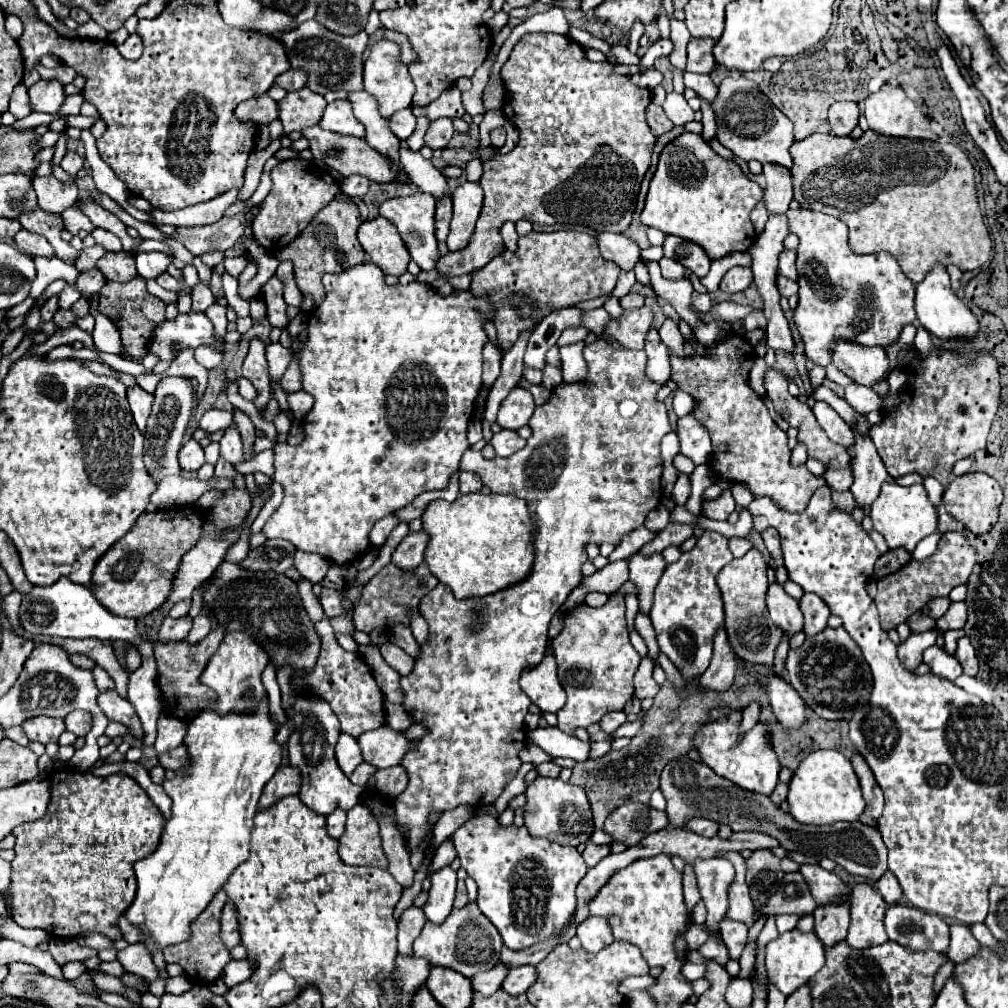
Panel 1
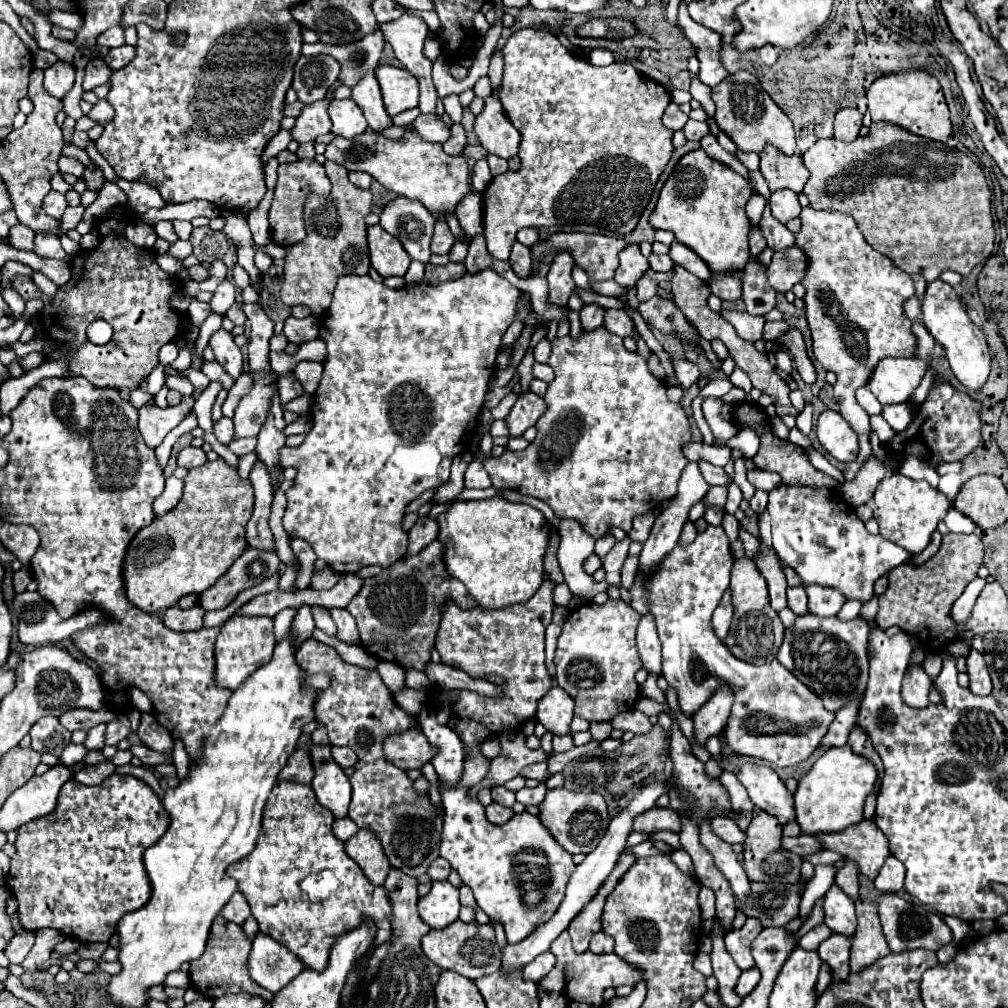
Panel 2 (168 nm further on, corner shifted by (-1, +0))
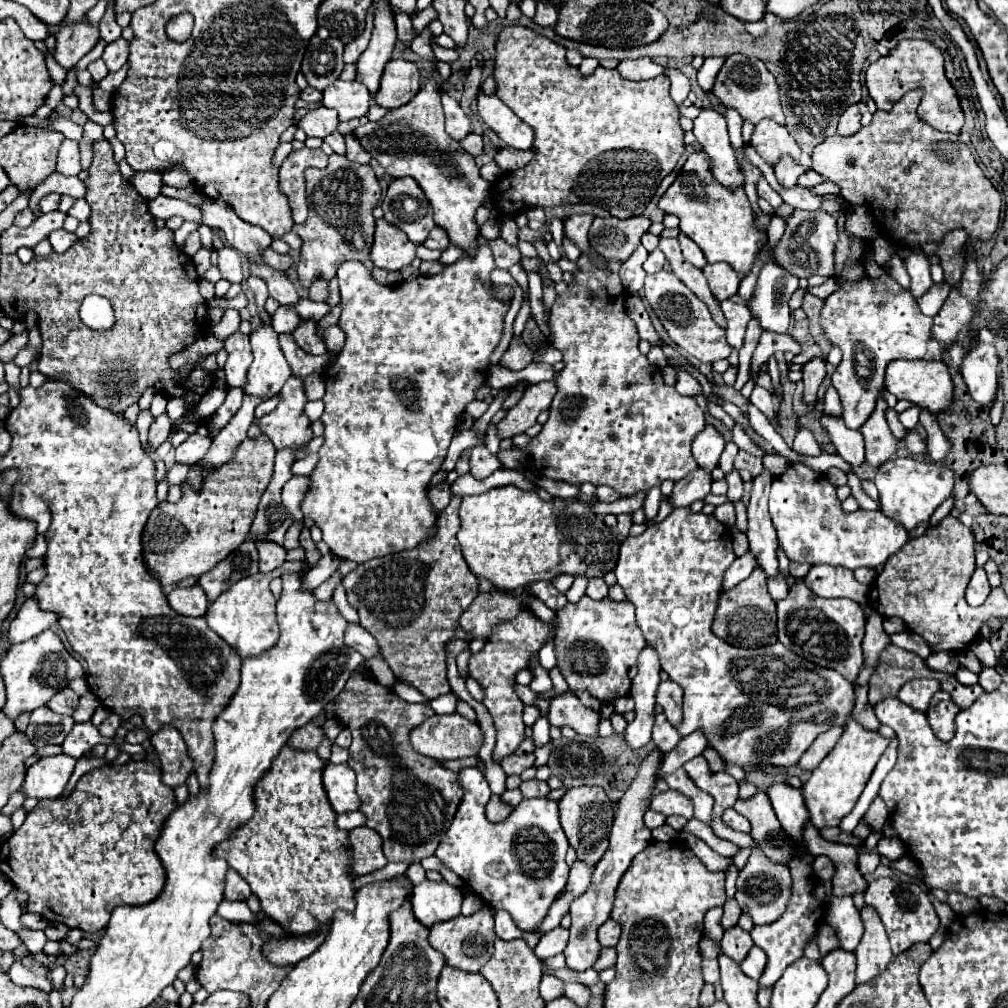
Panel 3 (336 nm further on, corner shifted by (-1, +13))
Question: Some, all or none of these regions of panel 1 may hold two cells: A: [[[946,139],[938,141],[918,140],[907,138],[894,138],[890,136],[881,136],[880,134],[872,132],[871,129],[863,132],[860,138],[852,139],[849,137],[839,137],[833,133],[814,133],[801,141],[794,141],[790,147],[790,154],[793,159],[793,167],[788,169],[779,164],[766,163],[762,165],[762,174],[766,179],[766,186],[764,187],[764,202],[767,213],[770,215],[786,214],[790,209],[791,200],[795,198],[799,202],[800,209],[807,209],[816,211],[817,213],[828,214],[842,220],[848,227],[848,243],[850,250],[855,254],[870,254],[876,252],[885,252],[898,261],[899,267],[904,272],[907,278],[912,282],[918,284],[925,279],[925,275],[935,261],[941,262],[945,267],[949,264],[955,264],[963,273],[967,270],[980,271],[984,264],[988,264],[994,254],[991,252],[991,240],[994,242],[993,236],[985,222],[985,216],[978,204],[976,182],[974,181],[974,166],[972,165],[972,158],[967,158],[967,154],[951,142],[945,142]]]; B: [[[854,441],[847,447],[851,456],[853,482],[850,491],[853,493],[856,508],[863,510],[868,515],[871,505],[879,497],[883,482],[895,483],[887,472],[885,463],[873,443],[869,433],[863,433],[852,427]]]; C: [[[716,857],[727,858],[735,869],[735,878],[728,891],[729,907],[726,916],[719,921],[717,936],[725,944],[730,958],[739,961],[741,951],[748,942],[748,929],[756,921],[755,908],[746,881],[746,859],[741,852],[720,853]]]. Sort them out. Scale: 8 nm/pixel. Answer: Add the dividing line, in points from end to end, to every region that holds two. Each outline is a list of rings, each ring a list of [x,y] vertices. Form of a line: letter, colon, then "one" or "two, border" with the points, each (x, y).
A: two, border (790, 169), (791, 188), (794, 197)
B: one
C: two, border (726, 916), (742, 922), (748, 928)

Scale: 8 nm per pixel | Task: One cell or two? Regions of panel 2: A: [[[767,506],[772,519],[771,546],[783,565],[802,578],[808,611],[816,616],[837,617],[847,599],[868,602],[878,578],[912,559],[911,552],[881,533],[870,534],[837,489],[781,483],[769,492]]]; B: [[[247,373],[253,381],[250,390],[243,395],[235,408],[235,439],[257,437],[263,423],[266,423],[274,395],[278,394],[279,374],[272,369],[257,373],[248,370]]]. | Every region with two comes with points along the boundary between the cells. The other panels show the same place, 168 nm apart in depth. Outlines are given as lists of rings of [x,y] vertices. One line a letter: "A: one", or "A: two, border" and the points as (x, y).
A: two, border (805, 586), (808, 584), (828, 585), (831, 588), (836, 588), (847, 598)
B: one

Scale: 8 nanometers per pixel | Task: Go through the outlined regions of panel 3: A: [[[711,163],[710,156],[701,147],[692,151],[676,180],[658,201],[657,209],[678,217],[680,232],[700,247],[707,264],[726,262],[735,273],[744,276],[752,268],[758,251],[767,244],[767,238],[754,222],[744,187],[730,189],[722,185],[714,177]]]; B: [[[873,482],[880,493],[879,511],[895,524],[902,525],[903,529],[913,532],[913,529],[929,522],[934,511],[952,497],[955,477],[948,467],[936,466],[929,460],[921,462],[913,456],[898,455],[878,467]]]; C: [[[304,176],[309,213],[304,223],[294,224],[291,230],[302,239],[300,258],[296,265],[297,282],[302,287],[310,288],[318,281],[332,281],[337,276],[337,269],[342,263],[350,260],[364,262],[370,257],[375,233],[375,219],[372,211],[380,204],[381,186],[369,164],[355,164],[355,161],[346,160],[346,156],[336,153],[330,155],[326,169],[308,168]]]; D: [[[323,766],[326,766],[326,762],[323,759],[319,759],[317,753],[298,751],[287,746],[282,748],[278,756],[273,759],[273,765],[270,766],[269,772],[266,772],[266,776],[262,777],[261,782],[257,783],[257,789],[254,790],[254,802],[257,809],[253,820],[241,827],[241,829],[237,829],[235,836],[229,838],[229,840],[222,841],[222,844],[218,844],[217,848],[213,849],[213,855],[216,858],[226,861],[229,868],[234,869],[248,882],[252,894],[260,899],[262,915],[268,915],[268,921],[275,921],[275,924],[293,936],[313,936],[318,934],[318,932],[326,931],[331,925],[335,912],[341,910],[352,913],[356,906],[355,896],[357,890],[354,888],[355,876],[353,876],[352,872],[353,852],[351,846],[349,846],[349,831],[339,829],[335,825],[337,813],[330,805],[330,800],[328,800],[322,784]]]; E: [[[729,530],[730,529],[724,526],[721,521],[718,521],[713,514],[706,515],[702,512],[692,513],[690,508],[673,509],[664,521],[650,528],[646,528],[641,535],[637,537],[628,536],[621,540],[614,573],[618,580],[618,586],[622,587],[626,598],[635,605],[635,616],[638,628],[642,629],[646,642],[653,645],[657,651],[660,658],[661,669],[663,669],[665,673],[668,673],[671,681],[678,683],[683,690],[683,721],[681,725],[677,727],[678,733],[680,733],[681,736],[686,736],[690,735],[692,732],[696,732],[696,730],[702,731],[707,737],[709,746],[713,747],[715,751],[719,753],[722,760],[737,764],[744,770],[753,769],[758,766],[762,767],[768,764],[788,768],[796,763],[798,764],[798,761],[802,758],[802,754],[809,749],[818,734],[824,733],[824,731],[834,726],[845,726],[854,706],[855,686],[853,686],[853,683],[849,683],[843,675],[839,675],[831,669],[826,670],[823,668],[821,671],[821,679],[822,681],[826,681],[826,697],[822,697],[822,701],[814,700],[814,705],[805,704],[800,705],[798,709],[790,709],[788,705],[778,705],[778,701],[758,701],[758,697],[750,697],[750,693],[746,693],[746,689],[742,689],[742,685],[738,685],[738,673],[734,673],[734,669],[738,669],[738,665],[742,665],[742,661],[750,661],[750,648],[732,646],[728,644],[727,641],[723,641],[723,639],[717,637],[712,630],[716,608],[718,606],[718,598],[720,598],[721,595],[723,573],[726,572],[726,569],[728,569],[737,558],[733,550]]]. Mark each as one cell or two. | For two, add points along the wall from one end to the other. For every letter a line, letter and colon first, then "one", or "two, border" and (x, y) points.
A: one
B: one
C: one
D: one
E: one

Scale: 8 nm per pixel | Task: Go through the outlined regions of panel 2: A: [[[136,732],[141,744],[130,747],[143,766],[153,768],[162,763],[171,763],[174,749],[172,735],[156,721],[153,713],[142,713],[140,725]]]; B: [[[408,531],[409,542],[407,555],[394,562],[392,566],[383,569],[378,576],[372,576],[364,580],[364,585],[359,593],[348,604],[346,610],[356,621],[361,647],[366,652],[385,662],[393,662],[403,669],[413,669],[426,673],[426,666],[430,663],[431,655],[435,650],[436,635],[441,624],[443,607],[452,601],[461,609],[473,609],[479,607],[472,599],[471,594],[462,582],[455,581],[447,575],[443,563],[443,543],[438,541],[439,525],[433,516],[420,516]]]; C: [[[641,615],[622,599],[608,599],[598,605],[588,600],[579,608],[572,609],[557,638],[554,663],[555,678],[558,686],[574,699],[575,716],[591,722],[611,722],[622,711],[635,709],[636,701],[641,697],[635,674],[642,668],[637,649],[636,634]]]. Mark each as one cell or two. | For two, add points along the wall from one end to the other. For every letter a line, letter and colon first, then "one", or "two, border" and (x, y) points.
A: two, border (141, 744), (143, 743), (147, 747), (171, 757)
B: two, border (437, 539), (433, 539), (416, 553), (407, 554)
C: one

